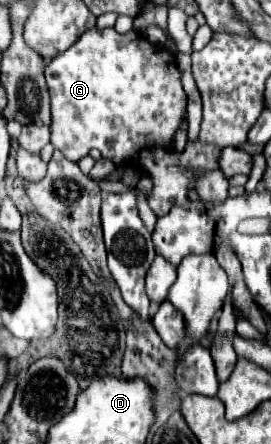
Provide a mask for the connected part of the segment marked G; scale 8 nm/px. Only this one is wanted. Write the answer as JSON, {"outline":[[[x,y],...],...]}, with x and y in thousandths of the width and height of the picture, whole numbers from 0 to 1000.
{"outline":[[[339,65],[317,70],[258,110],[199,128],[170,146],[170,187],[185,200],[185,236],[192,236],[192,327],[221,336],[258,363],[295,363],[325,349],[332,336],[376,340],[376,349],[428,372],[487,358],[509,345],[509,372],[561,399],[568,426],[546,462],[561,475],[598,489],[613,484],[635,462],[694,462],[694,426],[716,417],[716,385],[768,385],[797,381],[797,354],[812,336],[790,327],[694,327],[672,349],[620,345],[620,327],[672,277],[686,250],[686,209],[664,187],[664,164],[649,155],[649,133],[598,106],[576,110],[568,101],[539,97],[494,70],[443,79],[421,65]]]}

